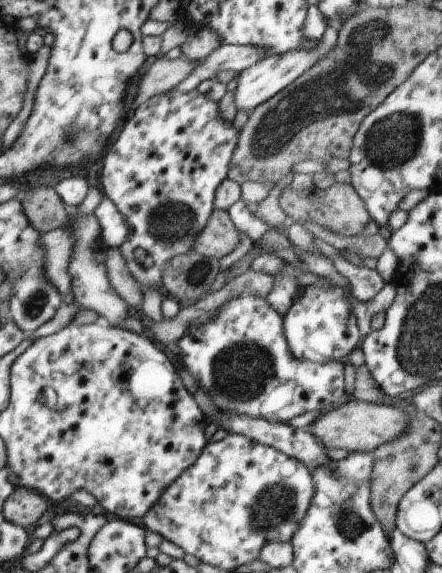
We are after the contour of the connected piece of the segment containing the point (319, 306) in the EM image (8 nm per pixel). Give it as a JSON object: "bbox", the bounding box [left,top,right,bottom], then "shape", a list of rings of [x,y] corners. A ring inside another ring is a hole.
{"bbox":[283,284,360,363],"shape":[[[331,284],[324,289],[304,289],[301,295],[292,301],[285,312],[283,334],[292,358],[299,361],[325,363],[326,361],[344,361],[352,349],[360,344],[360,334],[357,329],[347,298],[350,296],[347,288],[337,288]]]}

